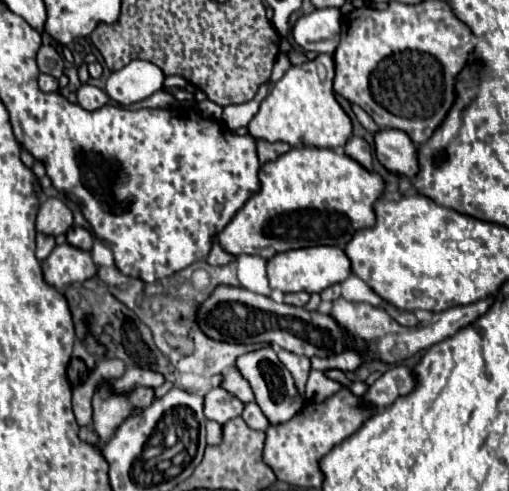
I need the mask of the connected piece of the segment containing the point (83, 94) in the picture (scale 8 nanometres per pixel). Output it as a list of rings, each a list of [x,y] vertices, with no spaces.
[[[83,84],[83,86],[79,86],[79,90],[77,90],[77,104],[79,104],[81,108],[85,108],[85,110],[97,110],[97,108],[105,106],[107,102],[109,102],[107,94],[105,94],[101,88],[97,88],[97,86]]]

